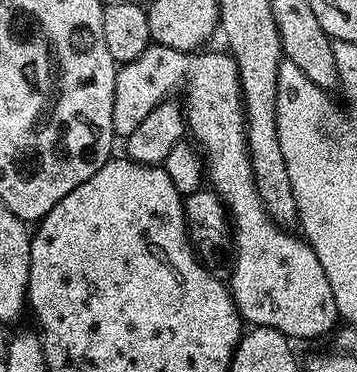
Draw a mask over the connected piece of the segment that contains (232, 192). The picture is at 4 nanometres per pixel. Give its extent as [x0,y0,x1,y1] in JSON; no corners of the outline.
[114,44,341,340]

